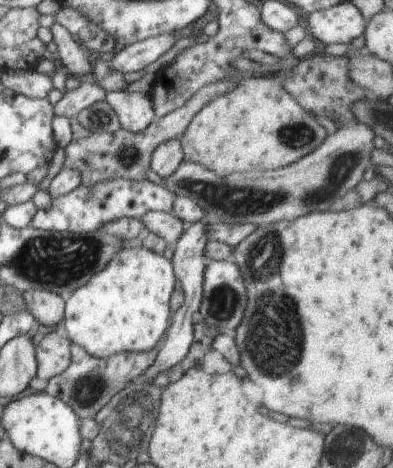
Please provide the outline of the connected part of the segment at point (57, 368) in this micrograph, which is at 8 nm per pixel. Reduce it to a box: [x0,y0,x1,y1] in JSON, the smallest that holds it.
[34,331,71,382]

